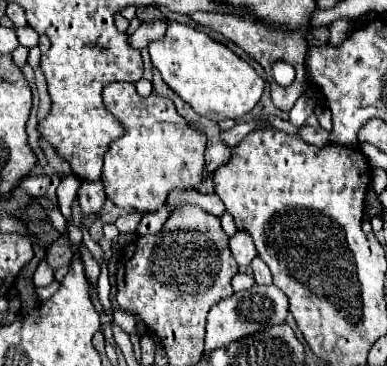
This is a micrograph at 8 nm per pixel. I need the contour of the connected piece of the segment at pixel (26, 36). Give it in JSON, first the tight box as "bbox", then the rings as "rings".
{"bbox":[16,26,38,48],"rings":[[[22,26],[22,28],[16,28],[16,36],[20,40],[22,46],[26,48],[32,48],[38,44],[38,32],[32,28],[32,26]]]}

